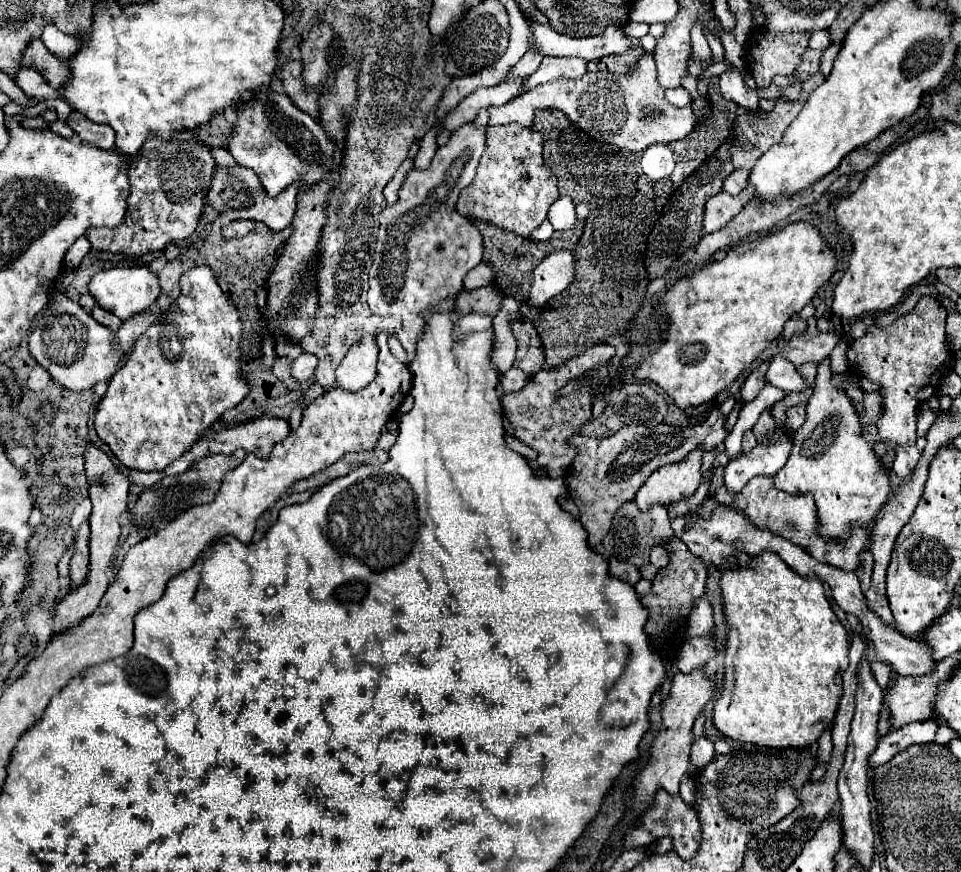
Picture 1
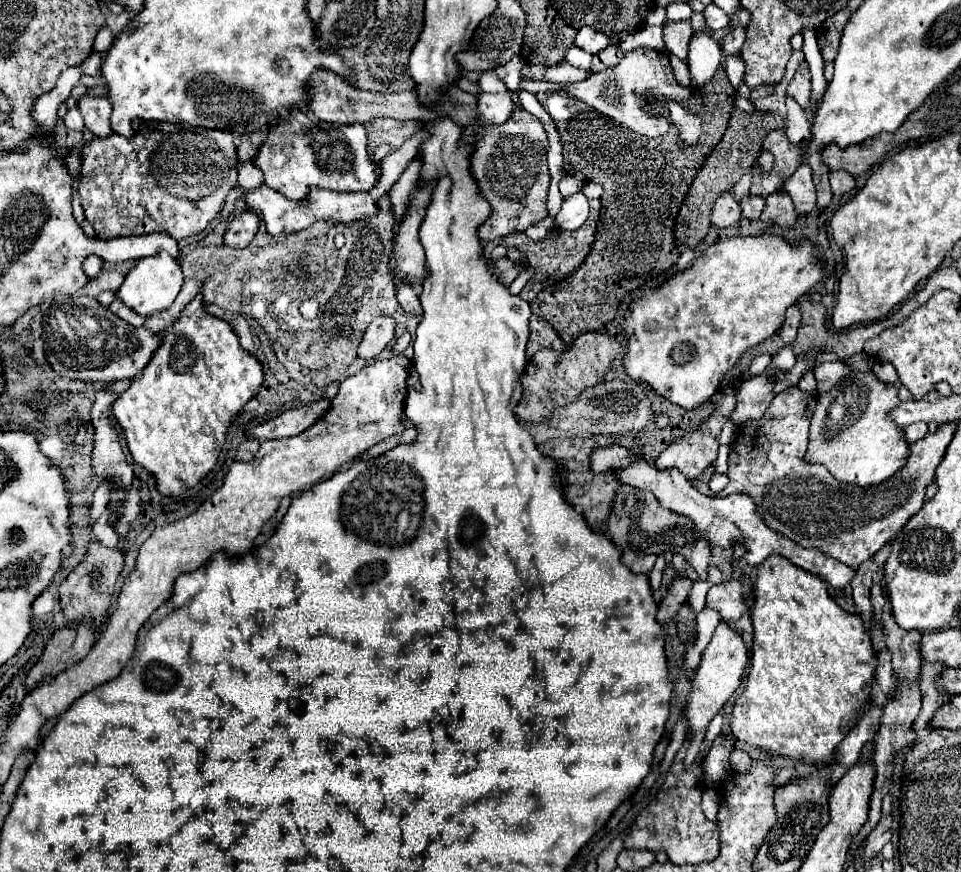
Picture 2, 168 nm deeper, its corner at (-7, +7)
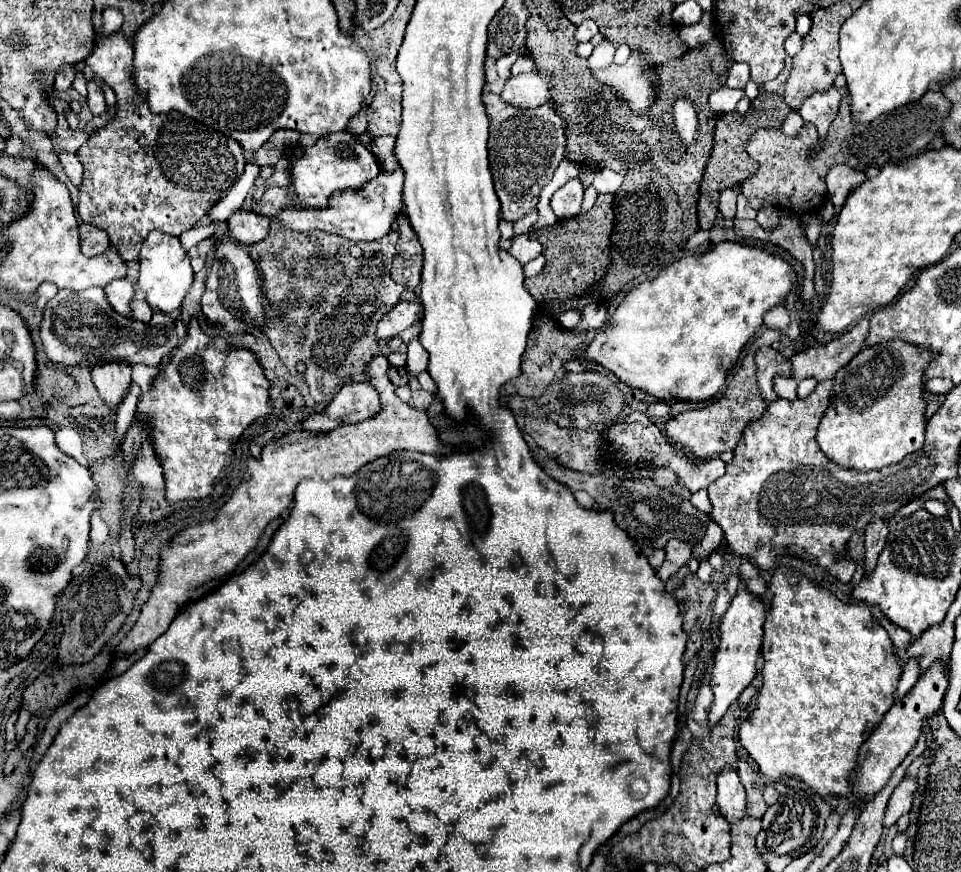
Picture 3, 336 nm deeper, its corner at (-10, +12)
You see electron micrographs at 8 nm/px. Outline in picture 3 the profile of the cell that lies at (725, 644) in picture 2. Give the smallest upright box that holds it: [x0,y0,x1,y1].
[708,589,766,729]

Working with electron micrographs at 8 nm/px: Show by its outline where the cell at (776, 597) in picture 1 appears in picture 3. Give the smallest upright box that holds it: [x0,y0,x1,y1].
[738,565,902,797]

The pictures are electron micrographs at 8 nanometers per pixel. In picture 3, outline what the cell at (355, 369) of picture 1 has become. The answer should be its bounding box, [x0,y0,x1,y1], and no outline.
[376,301,422,339]

